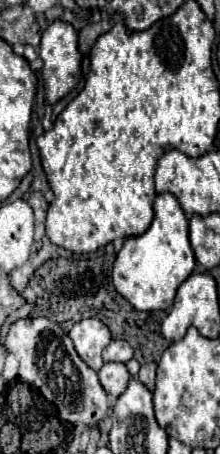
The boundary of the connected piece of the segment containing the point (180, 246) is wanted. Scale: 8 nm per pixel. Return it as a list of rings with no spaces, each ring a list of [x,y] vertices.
[[[162,193],[154,201],[154,221],[144,235],[124,239],[124,247],[116,255],[112,281],[116,291],[138,311],[166,311],[174,303],[176,289],[196,267],[196,259],[188,241],[188,219],[178,201],[170,193]]]

